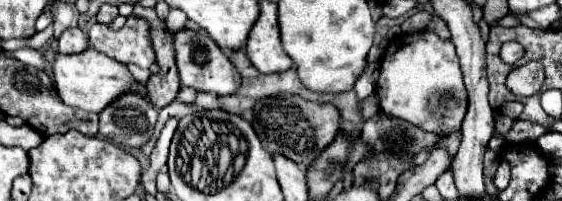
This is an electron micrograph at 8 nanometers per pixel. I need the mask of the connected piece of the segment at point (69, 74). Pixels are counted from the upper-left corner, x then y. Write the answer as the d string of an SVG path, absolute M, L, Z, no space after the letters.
M87 48L85 52L71 54L71 56L59 54L53 64L53 78L55 78L59 96L67 106L81 108L85 112L95 112L95 114L99 114L103 108L107 108L111 102L115 102L121 94L133 92L143 98L149 96L145 86L131 76L131 72L127 70L125 64L111 60L109 56L105 56L93 48Z

